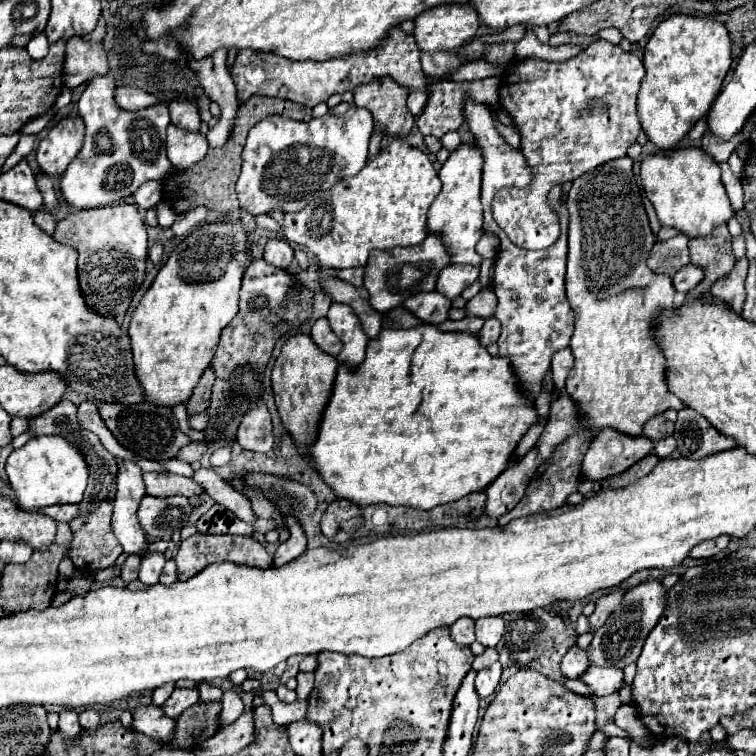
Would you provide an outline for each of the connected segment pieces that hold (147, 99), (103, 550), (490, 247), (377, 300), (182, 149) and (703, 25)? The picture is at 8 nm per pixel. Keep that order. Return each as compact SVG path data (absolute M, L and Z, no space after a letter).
M118 87L116 89L116 101L122 109L136 111L136 109L142 109L142 107L148 107L148 105L150 107L156 105L158 97L154 93L138 89L138 87Z
M86 495L82 505L82 513L70 523L72 533L74 533L74 543L70 549L70 557L74 567L82 573L82 575L92 575L100 569L112 567L114 561L120 557L122 547L118 545L118 541L112 535L110 529L110 517L112 517L112 497L98 497L98 495Z
M484 233L484 235L480 237L478 245L476 245L476 251L478 251L480 255L484 255L484 259L494 257L496 251L498 251L498 239L496 239L496 235L492 235L492 233Z
M440 233L428 235L428 239L424 239L424 243L416 247L396 247L394 251L372 251L364 275L364 287L370 293L370 305L380 313L388 313L394 307L400 307L412 295L436 289L438 275L448 265L450 253L444 247Z
M176 125L168 127L168 139L166 139L168 159L176 169L188 169L196 165L204 155L208 153L208 141L198 131L186 131Z
M672 15L652 33L644 49L646 77L638 93L638 119L658 149L676 147L712 107L732 63L732 41L724 23Z

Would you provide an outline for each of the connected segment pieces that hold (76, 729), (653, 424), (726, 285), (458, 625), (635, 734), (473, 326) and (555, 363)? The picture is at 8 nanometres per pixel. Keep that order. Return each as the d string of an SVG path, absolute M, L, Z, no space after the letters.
M64 709L64 711L60 713L58 731L60 731L60 735L64 735L64 739L70 739L70 741L78 739L78 737L82 735L82 731L84 731L84 729L80 727L80 723L78 723L78 713L72 711L72 709Z
M654 415L648 423L644 423L644 431L642 431L642 435L652 441L660 441L672 433L674 433L674 423L664 419L662 415Z
M746 257L736 261L736 267L732 269L730 275L724 279L716 281L712 287L712 297L722 299L734 313L740 315L740 307L744 305L744 281L746 281L746 271L748 271L748 261Z
M468 617L458 619L456 623L450 625L450 635L460 645L472 645L476 641L474 639L474 621Z
M622 703L622 705L616 709L614 723L616 723L620 729L624 729L624 731L632 737L634 743L638 743L638 745L644 747L644 749L652 749L652 745L650 745L648 739L646 739L646 737L648 737L648 731L646 731L646 727L640 723L636 709L632 709L630 705Z
M464 317L464 319L460 319L460 321L444 321L444 323L438 325L438 329L442 329L442 331L464 331L464 333L476 335L482 325L484 325L484 319Z
M566 347L552 357L552 381L554 381L554 387L564 395L568 395L568 391L564 391L564 383L570 369L572 369L572 353Z

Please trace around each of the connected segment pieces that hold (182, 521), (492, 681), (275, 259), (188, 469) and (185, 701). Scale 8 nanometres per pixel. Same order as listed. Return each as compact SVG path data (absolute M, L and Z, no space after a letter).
M146 495L138 509L140 525L146 529L148 537L168 537L174 531L182 531L192 513L192 505L186 497L150 497Z
M498 661L488 665L488 667L484 667L482 671L478 671L476 691L478 691L480 699L486 699L496 691L496 687L500 683L500 675L502 675L502 665Z
M270 239L264 247L264 259L272 261L272 265L288 269L292 263L292 247L282 239Z
M177 458L161 461L161 465L170 473L192 478L194 470L191 465Z
M196 687L194 689L174 689L170 699L162 705L162 711L170 719L178 719L188 707L196 705L198 701L200 701L200 693Z

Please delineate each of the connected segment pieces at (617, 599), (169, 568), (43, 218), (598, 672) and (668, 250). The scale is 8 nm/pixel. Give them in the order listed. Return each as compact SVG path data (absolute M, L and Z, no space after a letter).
M614 589L606 595L602 595L598 601L596 601L596 611L590 615L590 625L592 625L592 633L596 629L600 629L602 623L606 623L608 615L612 615L612 611L624 601L624 593L628 589Z
M170 559L170 561L166 561L166 565L164 565L164 571L162 571L162 575L160 575L160 583L172 585L172 583L176 583L176 581L178 581L178 577L176 577L176 563L174 563L174 559Z
M44 209L36 211L36 213L34 213L34 223L36 223L44 233L48 233L48 235L52 235L52 233L54 233L56 219L54 219L54 215L52 215L52 213L48 213L48 211L44 211Z
M588 667L580 681L592 689L594 697L604 697L620 689L622 671L614 667Z
M676 235L674 239L670 239L666 243L656 241L656 245L652 247L652 253L648 257L648 267L654 273L664 273L670 277L688 263L690 263L690 251L688 251L686 235Z

